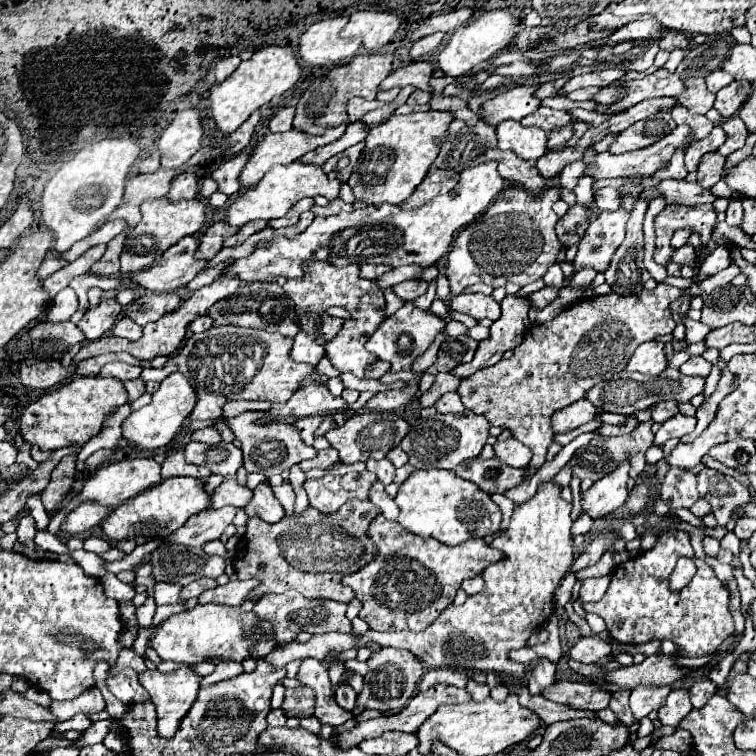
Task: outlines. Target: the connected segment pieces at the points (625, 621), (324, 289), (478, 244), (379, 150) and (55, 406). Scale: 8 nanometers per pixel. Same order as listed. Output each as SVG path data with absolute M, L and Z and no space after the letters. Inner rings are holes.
M683 530L659 534L651 550L629 558L613 570L605 596L599 602L583 604L585 612L599 614L607 622L611 638L621 644L671 640L679 644L681 654L689 658L713 654L717 646L735 632L729 612L729 590L703 560L695 560L697 574L683 590L669 590L669 576L679 556L693 556L689 534Z
M315 262L307 266L303 278L287 280L283 290L295 302L299 330L309 334L317 332L317 342L325 348L325 356L339 372L349 372L357 378L365 378L365 372L375 362L375 356L371 356L363 344L369 340L371 332L375 332L379 322L385 320L385 306L387 306L383 290L375 284L375 280L361 278L357 264L335 268L329 262ZM331 306L345 308L351 314L351 318L343 322L341 330L333 340L325 340L325 334L317 330L317 320L321 320L321 314Z
M521 186L503 190L487 212L457 236L447 262L451 294L461 294L465 286L475 282L499 288L507 282L527 286L529 282L539 280L543 272L555 264L557 254L563 248L555 234L555 224L559 220L551 208L555 200L559 200L559 188L547 188L541 196L531 196Z
M429 110L429 112L409 114L409 116L395 116L393 114L389 120L373 126L371 132L367 134L367 140L365 140L367 146L361 152L361 158L357 160L357 164L351 172L351 178L347 182L353 188L355 198L359 198L367 204L383 204L383 202L389 202L393 205L403 204L415 192L415 188L423 182L429 166L435 162L437 152L439 152L439 146L435 144L435 138L443 140L447 136L447 128L449 128L451 122L453 122L453 114Z
M79 376L67 384L61 384L59 388L45 392L37 402L29 404L19 418L19 432L27 444L37 446L39 450L57 450L57 448L63 448L69 444L85 444L91 436L99 434L103 418L125 402L127 402L127 392L125 392L121 380L103 378L103 376Z

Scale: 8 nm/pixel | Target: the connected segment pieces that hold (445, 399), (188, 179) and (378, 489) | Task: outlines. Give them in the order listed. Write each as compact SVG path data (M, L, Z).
M457 392L443 394L443 396L435 402L435 410L437 410L437 412L455 412L455 414L465 412L463 402L461 402L461 398L457 396Z
M189 170L171 180L171 190L167 192L165 198L169 198L171 202L177 202L181 198L193 200L195 196L197 196L197 176L193 170Z
M379 480L373 484L373 488L371 488L371 492L369 492L369 500L383 512L383 516L385 516L387 520L397 520L399 508L397 508L397 504L393 502L393 498L385 492L385 486L379 484Z

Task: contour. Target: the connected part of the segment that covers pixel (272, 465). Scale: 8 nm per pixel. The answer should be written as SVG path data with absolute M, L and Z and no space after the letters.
M249 412L229 418L227 424L233 430L235 438L239 438L239 442L241 442L247 472L259 472L259 474L271 478L273 474L281 474L283 470L291 468L293 464L299 464L301 460L309 460L309 458L317 456L317 450L313 446L307 446L301 440L299 430L293 424L281 424L281 422L253 424L253 418Z

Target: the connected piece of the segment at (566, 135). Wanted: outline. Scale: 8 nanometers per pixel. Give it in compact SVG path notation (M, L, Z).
M571 124L567 128L561 128L561 130L555 130L553 134L549 134L549 144L547 148L549 150L563 150L567 146L567 140L571 138Z

